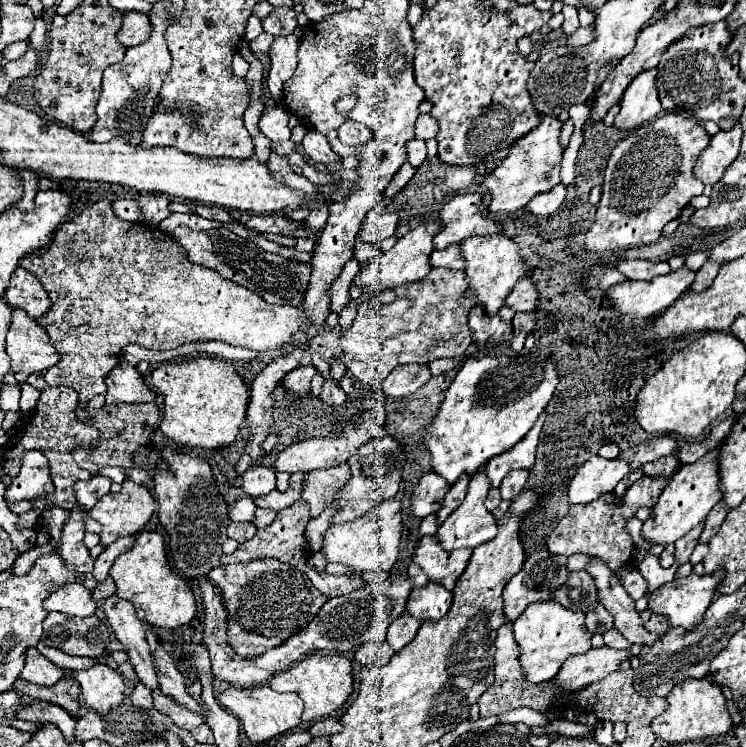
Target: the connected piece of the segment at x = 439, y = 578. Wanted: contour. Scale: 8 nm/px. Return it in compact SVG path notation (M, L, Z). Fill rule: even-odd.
M423 536L413 550L411 562L417 564L429 576L431 582L441 584L445 590L453 590L469 558L471 558L471 550L443 552L435 536Z

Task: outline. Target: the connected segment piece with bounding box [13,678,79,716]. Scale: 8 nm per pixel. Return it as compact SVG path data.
M19 678L13 684L13 688L17 692L23 692L23 694L35 698L35 700L57 704L57 706L65 708L67 712L73 712L73 716L77 716L77 710L79 710L79 682L75 678L61 678L53 686L37 686L37 684L31 684L31 682Z

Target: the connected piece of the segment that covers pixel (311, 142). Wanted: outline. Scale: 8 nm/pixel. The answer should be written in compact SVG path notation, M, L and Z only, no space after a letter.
M309 130L309 132L305 134L305 138L303 138L301 144L303 144L305 154L311 156L315 162L321 162L321 164L325 164L325 166L329 166L329 164L339 164L339 162L341 162L341 158L331 150L327 138L325 138L323 134L315 132L315 130Z

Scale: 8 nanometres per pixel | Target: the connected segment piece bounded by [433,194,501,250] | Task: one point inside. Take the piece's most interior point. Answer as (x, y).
(460, 218)

